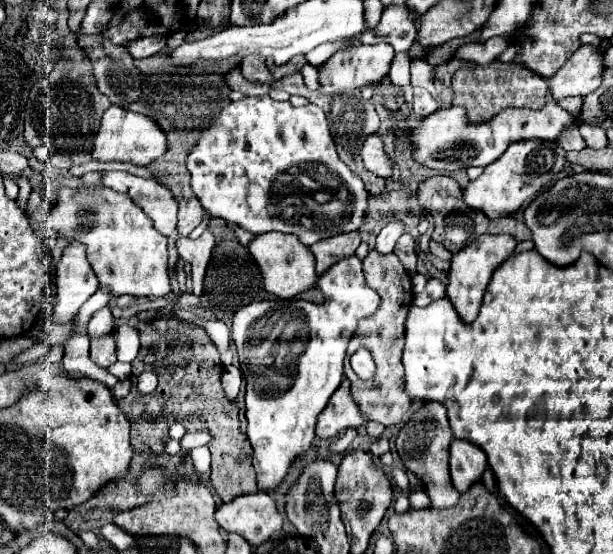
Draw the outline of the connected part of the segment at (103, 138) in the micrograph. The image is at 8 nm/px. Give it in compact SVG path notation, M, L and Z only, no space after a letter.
M112 105L104 113L102 125L100 125L100 131L96 133L94 149L92 149L92 157L96 161L102 161L102 163L118 161L134 167L146 167L152 159L158 159L164 153L166 153L166 135L164 131L160 131L160 127L154 121L116 105Z

